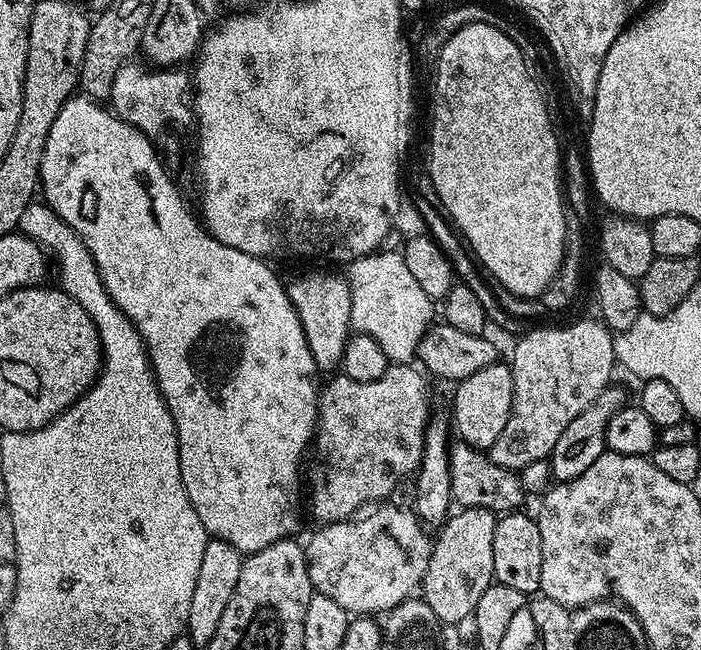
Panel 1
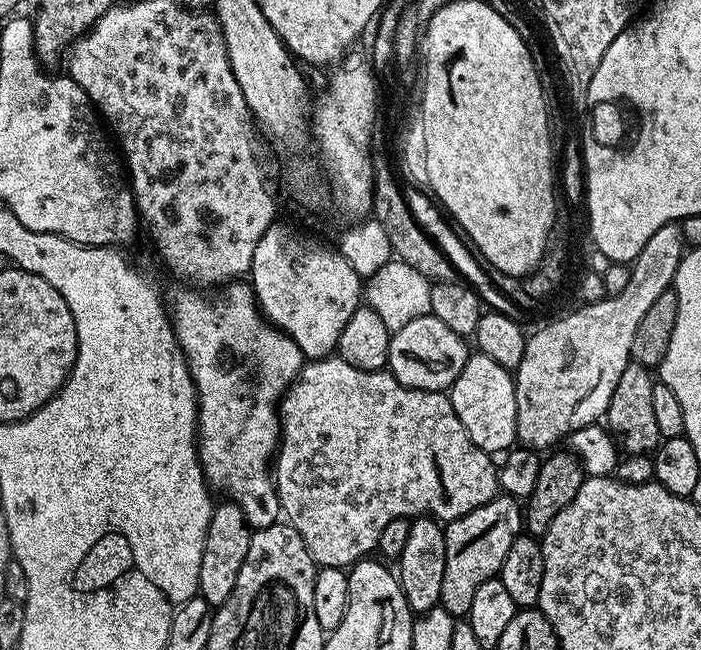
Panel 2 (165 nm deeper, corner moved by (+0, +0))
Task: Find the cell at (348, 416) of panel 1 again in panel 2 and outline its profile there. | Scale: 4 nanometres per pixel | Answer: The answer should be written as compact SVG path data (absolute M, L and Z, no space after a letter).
M339 354L309 359L301 368L299 376L289 386L288 391L284 393L278 405L278 411L280 442L274 457L274 495L280 499L283 519L292 524L294 530L298 530L298 534L302 534L302 542L306 542L306 550L310 550L310 558L320 568L347 570L357 560L375 553L378 538L382 538L382 530L389 522L394 522L394 518L428 515L440 522L457 520L462 518L462 514L470 514L470 510L478 510L478 506L486 506L486 502L490 502L501 491L497 461L489 453L474 446L474 442L470 442L470 434L466 434L466 426L462 426L462 422L458 422L458 414L454 414L451 395L407 388L399 384L387 370L378 372L358 370L358 366L350 366L350 362L346 362Z

